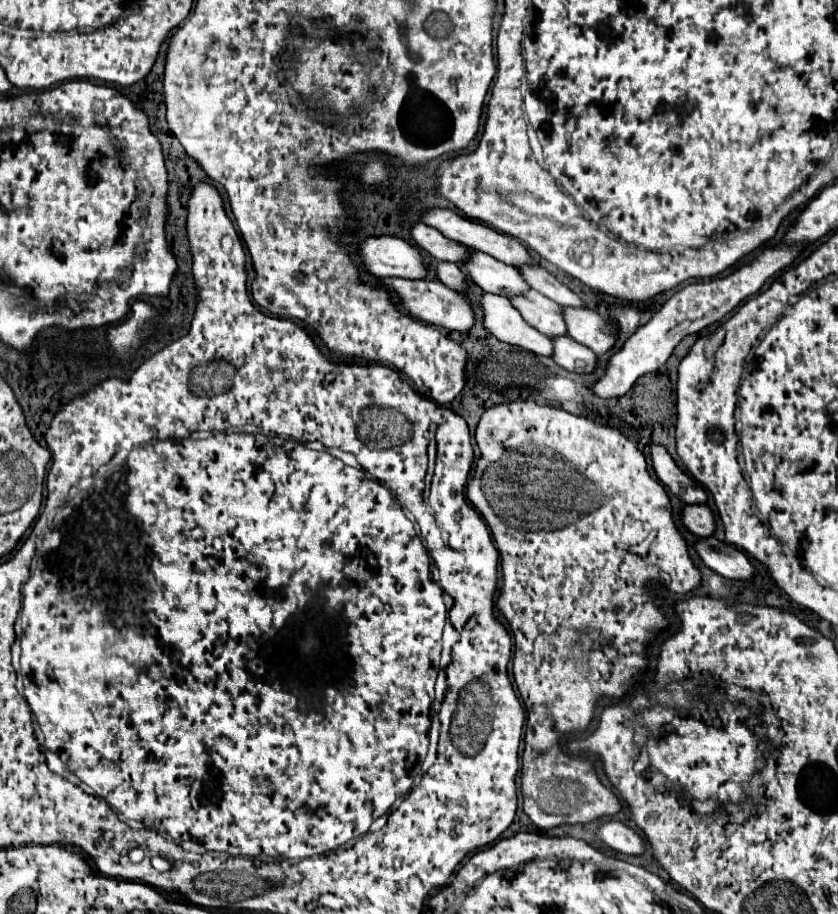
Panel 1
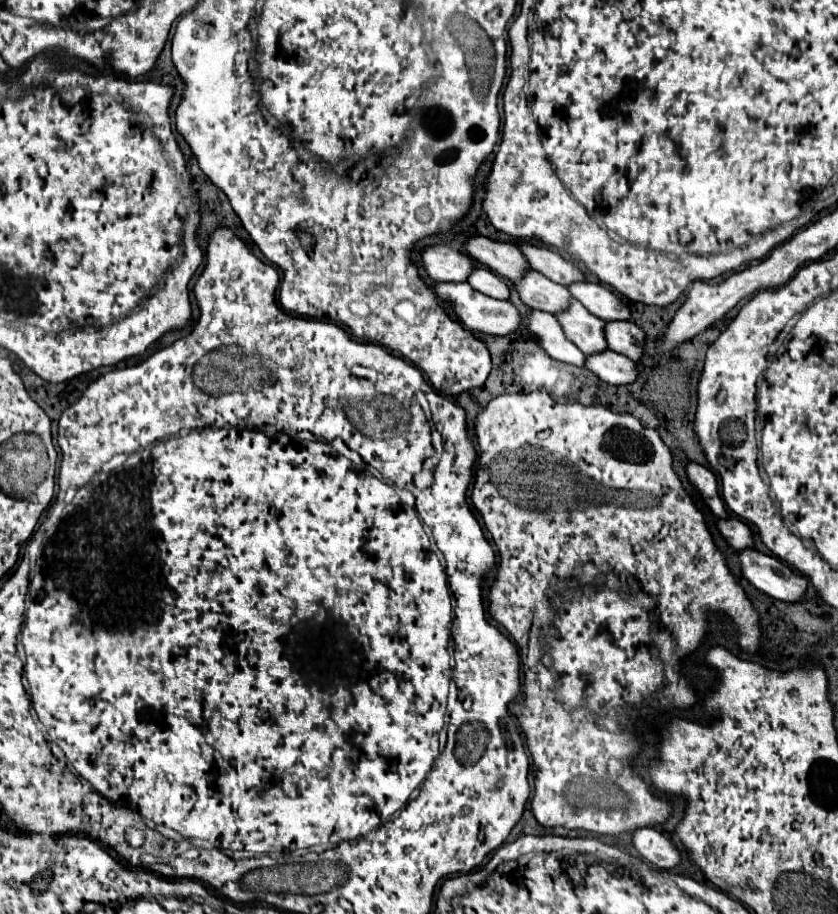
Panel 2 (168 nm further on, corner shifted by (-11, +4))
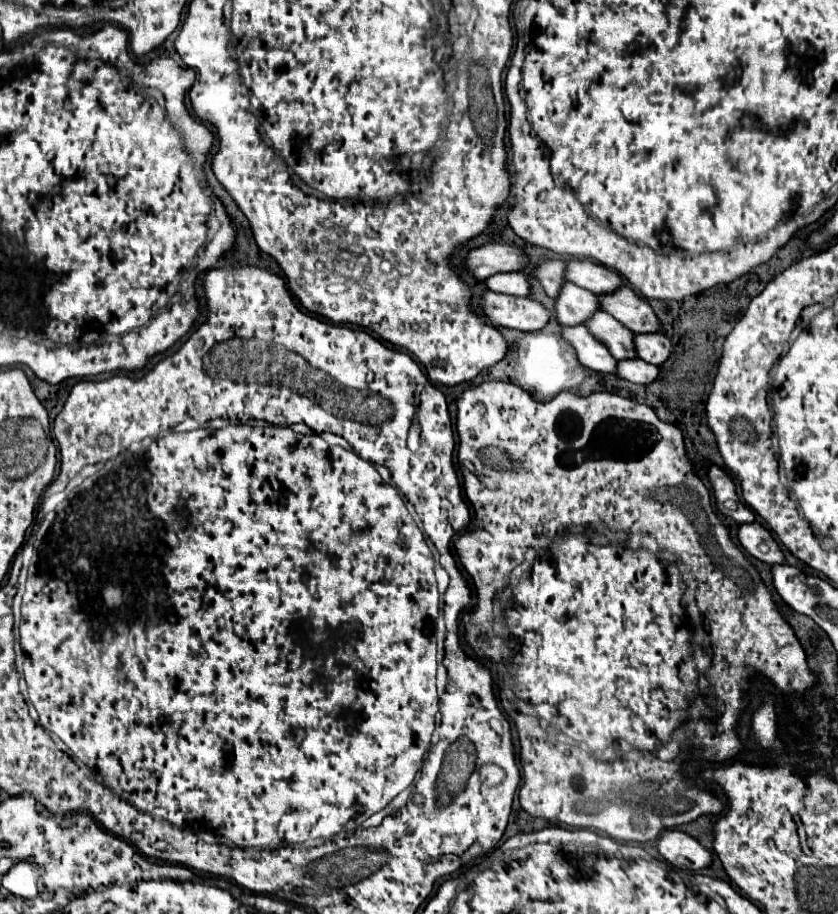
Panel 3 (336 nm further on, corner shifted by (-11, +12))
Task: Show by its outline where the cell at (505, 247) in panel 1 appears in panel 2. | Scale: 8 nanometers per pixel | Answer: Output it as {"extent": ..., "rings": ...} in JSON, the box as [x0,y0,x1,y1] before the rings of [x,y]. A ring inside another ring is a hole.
{"extent":[519,244,585,286],"rings":[[[519,244],[519,248],[529,260],[529,264],[533,266],[533,270],[541,272],[553,282],[563,284],[563,286],[567,286],[569,282],[581,282],[581,280],[585,282],[585,274],[577,266],[573,266],[569,260],[559,256],[557,252],[551,252],[547,248],[529,246],[529,244]]]}

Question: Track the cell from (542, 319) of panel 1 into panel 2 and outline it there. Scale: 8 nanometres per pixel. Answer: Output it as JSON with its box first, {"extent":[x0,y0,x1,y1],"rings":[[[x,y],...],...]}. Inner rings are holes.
{"extent":[557,300,609,354],"rings":[[[575,300],[569,310],[557,314],[557,320],[563,326],[565,336],[579,350],[583,350],[583,354],[595,354],[609,348],[605,342],[605,322],[589,314],[589,310],[581,306],[581,302]]]}

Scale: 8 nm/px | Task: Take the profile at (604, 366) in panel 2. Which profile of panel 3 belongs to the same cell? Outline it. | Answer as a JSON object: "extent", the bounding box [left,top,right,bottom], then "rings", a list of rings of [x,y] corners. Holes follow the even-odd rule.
{"extent":[617,358,659,384],"rings":[[[623,358],[617,362],[617,376],[623,378],[623,380],[629,380],[633,384],[649,384],[657,378],[659,374],[659,368],[649,364],[649,362],[643,362],[641,358]]]}

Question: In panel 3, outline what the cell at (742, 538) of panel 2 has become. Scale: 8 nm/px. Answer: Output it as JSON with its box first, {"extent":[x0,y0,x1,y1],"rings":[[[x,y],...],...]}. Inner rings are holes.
{"extent":[737,522,783,564],"rings":[[[751,522],[751,524],[741,524],[737,530],[737,538],[741,542],[741,546],[755,556],[757,560],[765,562],[765,564],[777,564],[783,562],[783,554],[777,546],[777,542],[773,540],[773,536],[759,524],[759,522]]]}

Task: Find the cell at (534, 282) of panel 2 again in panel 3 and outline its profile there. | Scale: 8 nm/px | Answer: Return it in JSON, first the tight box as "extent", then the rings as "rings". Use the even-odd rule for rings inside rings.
{"extent":[555,282,599,324],"rings":[[[565,282],[555,298],[555,318],[561,324],[583,324],[593,310],[599,310],[597,296],[585,288]]]}

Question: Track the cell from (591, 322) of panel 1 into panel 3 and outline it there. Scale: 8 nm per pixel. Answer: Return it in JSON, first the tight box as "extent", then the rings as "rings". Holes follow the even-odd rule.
{"extent":[633,332,671,364],"rings":[[[651,332],[651,334],[633,334],[633,344],[635,344],[635,352],[641,360],[649,362],[649,364],[663,364],[669,354],[671,354],[671,342],[667,336],[663,336],[661,332]]]}

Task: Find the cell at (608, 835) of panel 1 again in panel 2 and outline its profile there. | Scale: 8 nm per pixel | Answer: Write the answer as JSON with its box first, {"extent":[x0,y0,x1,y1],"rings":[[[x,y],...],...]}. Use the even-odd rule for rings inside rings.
{"extent":[633,828,681,870],"rings":[[[643,828],[633,832],[633,844],[645,860],[661,870],[673,870],[681,864],[681,852],[669,838],[665,838],[655,828]]]}

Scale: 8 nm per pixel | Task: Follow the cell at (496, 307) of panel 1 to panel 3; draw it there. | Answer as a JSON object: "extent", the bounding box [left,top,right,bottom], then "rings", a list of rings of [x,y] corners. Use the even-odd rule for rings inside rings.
{"extent":[561,326,617,372],"rings":[[[561,326],[561,336],[575,348],[583,366],[595,372],[615,372],[617,360],[609,354],[609,350],[605,350],[605,346],[599,346],[601,342],[597,342],[589,330],[585,330],[585,326]]]}

